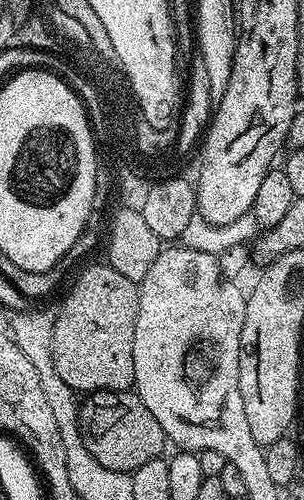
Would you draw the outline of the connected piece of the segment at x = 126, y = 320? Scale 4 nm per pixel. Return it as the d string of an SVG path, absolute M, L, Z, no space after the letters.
M109 264L90 266L74 282L66 294L62 307L54 314L52 332L52 360L56 376L76 392L96 390L128 390L134 385L134 357L132 344L136 336L136 312L138 311L138 283L120 276Z

